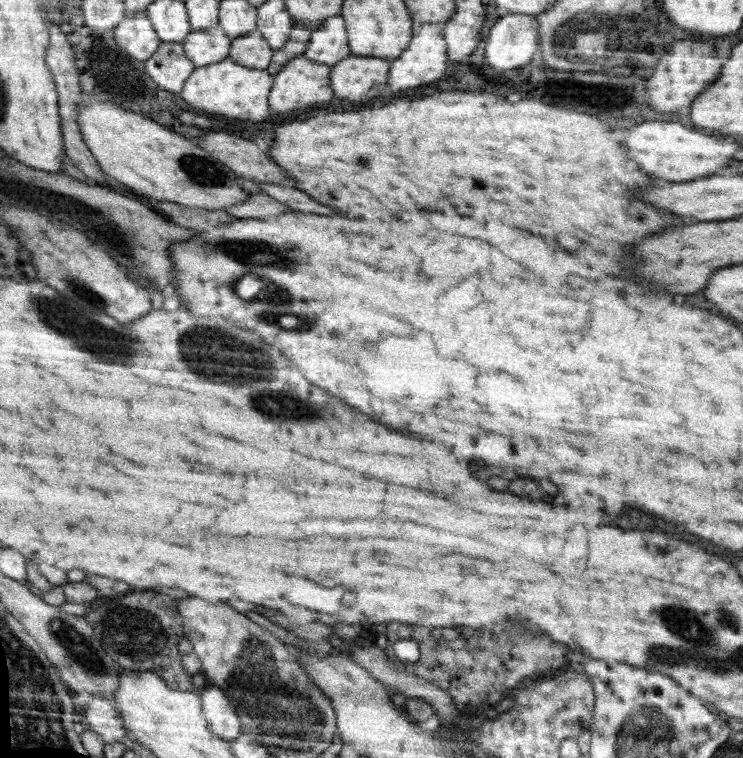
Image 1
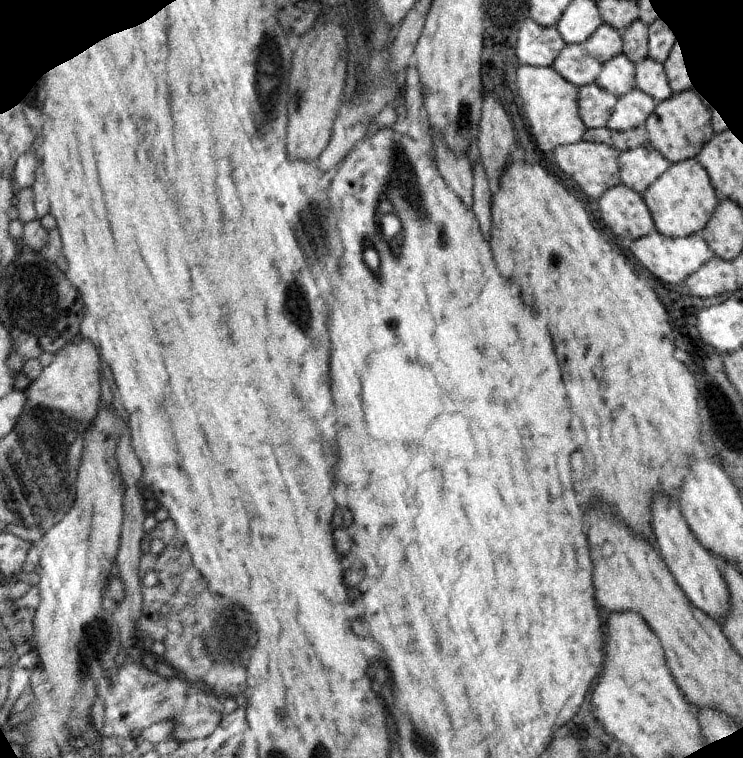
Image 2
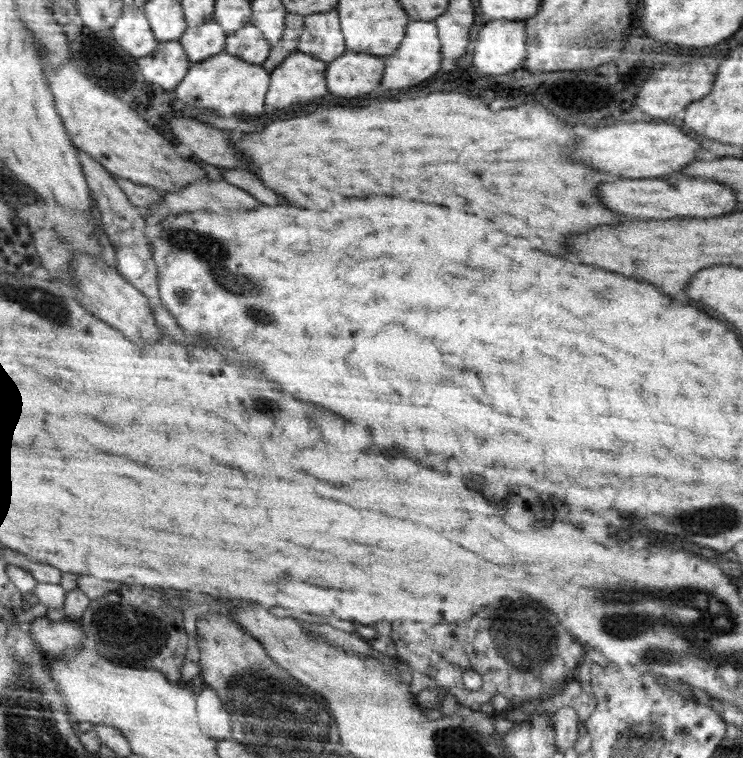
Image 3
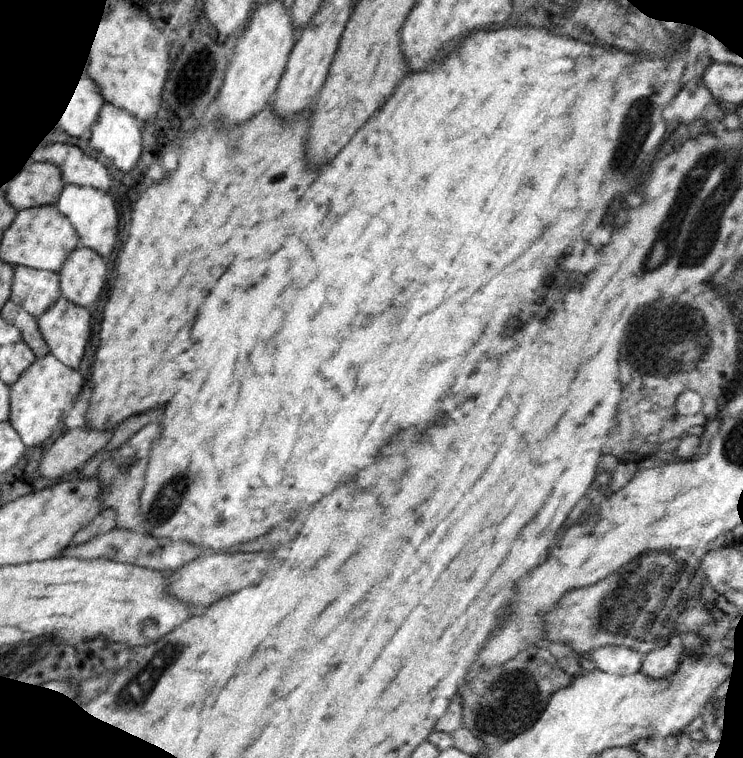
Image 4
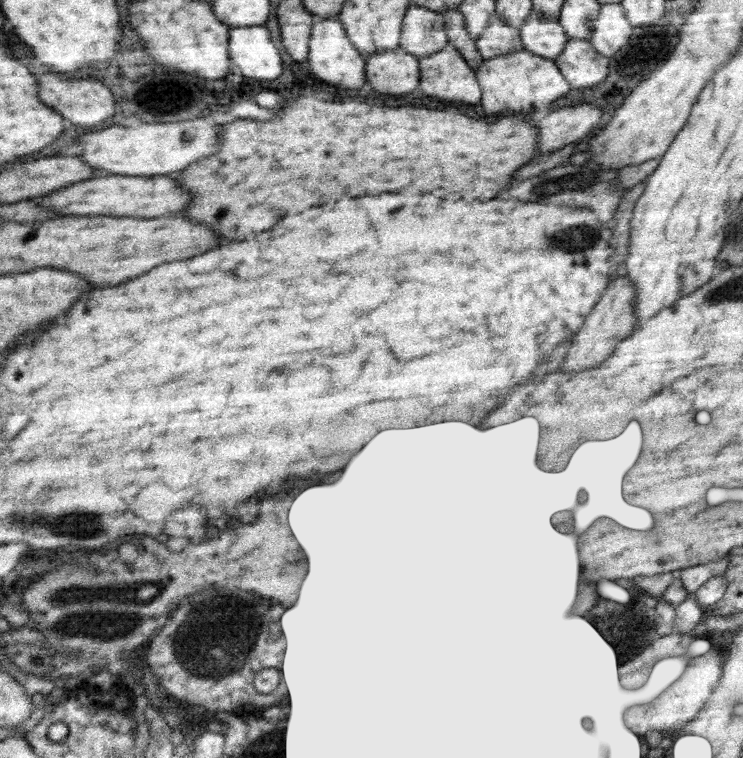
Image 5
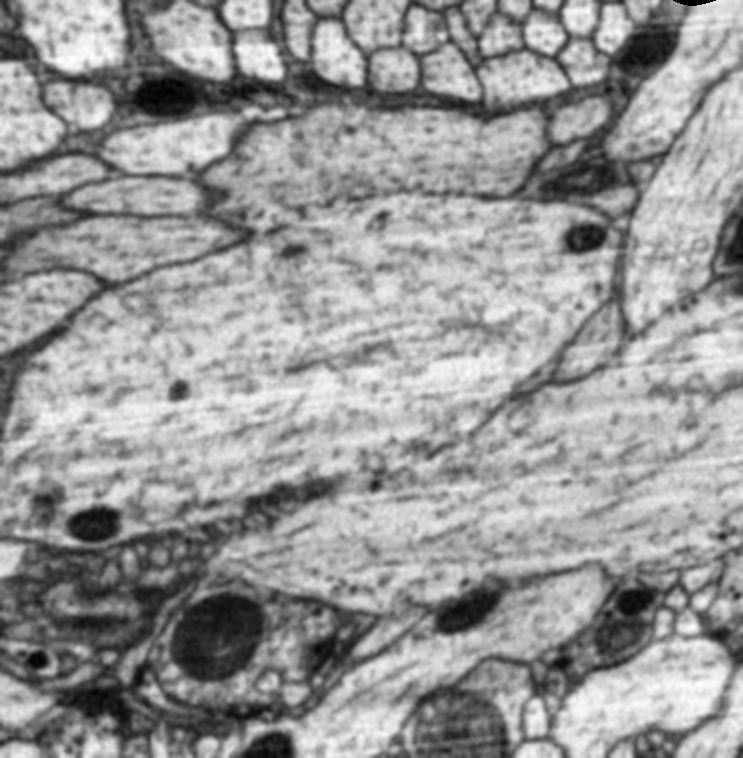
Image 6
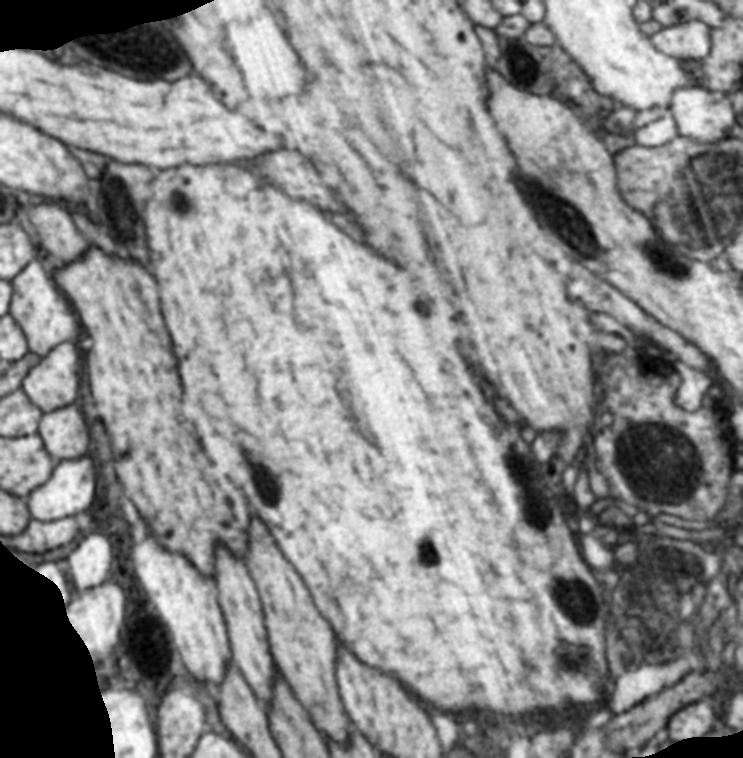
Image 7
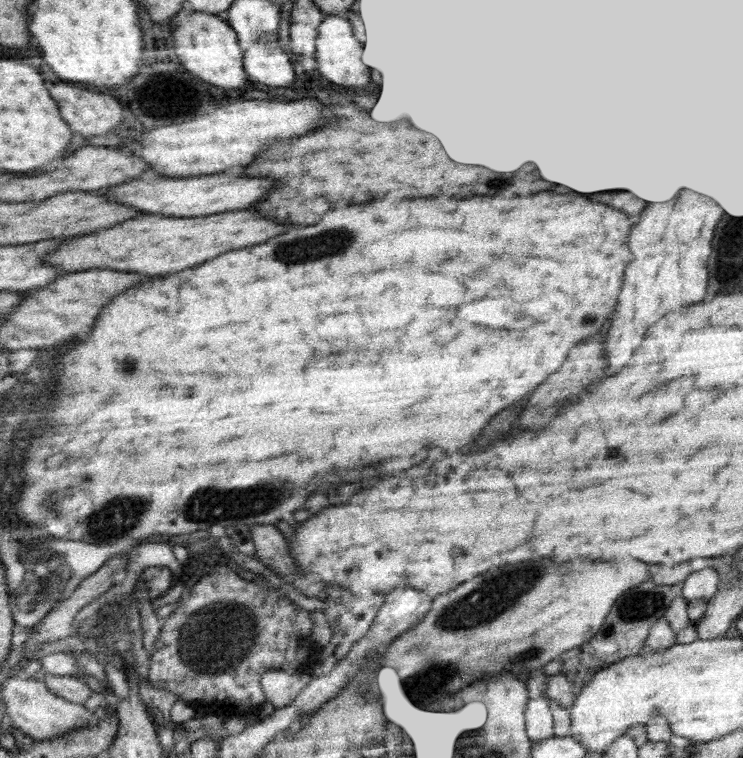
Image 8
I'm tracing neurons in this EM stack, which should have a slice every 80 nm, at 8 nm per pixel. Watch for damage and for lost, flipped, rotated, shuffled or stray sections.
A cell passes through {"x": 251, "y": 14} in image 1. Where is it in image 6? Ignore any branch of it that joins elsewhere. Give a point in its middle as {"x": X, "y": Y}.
{"x": 514, "y": 4}

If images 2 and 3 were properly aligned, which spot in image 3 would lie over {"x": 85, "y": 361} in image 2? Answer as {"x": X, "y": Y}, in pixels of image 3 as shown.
{"x": 211, "y": 617}

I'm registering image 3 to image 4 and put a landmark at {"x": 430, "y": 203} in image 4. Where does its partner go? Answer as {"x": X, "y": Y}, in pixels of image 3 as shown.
{"x": 556, "y": 363}

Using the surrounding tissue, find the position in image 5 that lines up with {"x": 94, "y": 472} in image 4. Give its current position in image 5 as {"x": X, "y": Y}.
{"x": 566, "y": 161}

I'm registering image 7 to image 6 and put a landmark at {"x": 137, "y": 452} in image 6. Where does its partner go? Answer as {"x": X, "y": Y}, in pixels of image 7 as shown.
{"x": 500, "y": 587}

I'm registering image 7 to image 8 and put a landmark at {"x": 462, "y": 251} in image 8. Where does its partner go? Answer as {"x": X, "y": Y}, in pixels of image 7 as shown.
{"x": 224, "y": 323}

